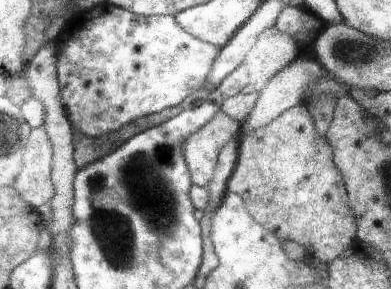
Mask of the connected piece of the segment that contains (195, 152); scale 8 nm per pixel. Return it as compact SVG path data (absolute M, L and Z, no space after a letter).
M224 112L216 114L198 133L192 135L192 142L186 144L184 150L187 166L192 172L194 183L199 187L211 182L215 166L218 164L219 154L226 148L227 142L240 130L237 119L226 116Z

